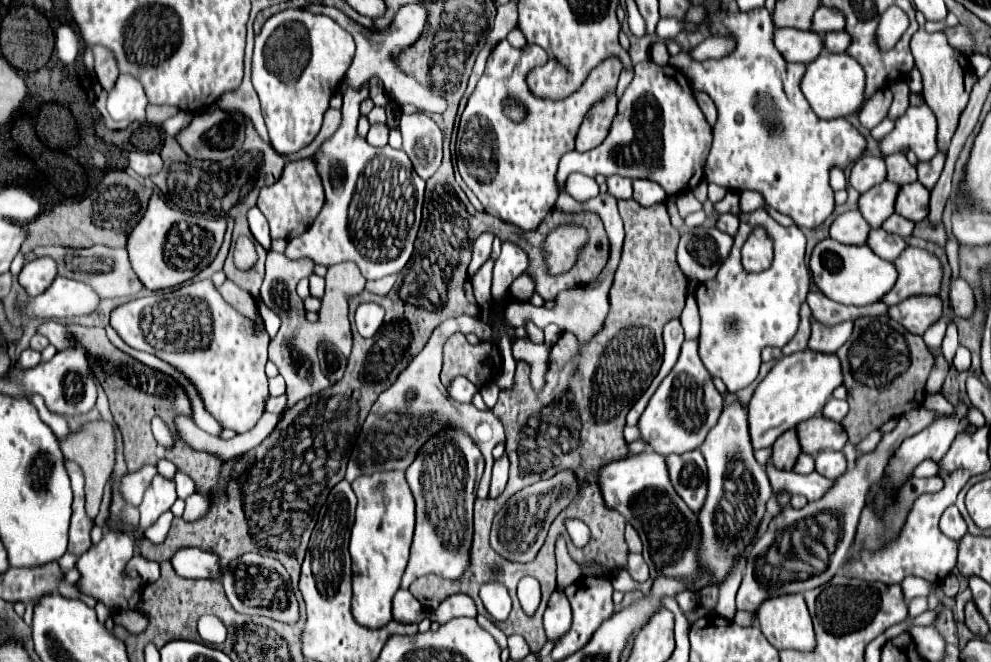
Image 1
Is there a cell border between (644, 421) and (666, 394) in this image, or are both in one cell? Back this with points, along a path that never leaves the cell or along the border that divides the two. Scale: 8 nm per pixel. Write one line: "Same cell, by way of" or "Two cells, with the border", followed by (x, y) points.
Same cell, by way of (655, 405)

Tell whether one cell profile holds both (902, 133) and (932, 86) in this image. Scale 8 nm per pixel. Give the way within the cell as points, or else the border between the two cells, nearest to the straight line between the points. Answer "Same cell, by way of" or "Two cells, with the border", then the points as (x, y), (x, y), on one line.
Two cells, with the border (925, 104), (927, 104), (927, 106), (931, 108), (931, 110), (935, 113), (938, 122), (937, 140), (940, 151)

